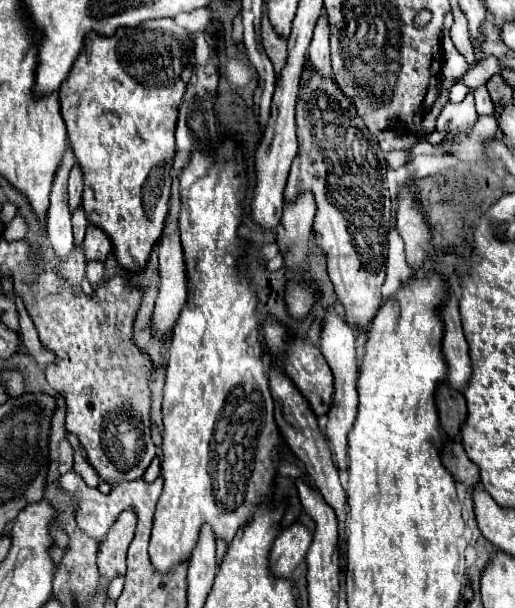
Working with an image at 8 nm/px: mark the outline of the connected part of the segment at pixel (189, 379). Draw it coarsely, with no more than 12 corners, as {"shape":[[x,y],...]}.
{"shape":[[233,141],[181,175],[155,571],[271,497],[279,429],[237,273]]}

